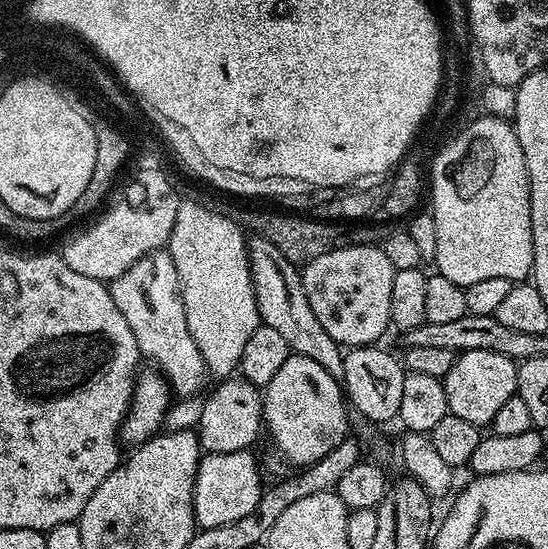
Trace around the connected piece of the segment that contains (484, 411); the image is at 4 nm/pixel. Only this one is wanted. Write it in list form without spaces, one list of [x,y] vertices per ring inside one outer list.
[[[474,351],[455,374],[448,378],[450,383],[450,412],[457,418],[469,422],[482,435],[493,434],[500,423],[500,415],[513,401],[520,397],[520,365],[506,351]]]

